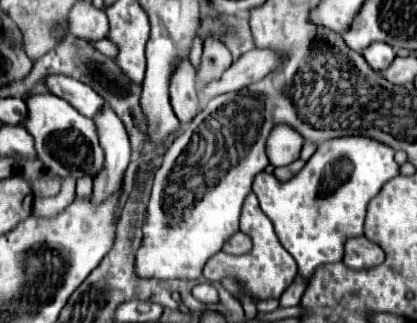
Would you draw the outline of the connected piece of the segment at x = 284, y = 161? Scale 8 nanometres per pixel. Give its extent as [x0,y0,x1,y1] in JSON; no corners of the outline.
[267,126,301,166]

